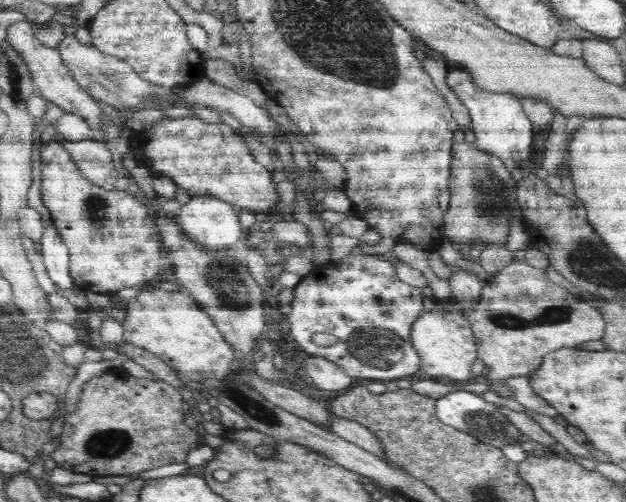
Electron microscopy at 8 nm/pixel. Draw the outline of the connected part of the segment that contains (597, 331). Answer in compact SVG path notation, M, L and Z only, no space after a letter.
M524 259L513 260L500 268L494 275L494 282L484 284L479 302L469 308L459 308L461 311L479 341L477 358L490 368L486 378L490 384L504 382L510 377L528 376L542 364L547 353L562 348L578 348L584 341L599 340L606 329L604 318L597 308L554 284L545 269L532 267Z

